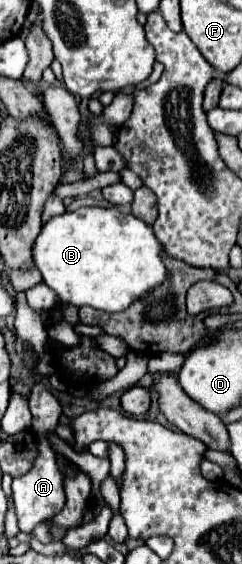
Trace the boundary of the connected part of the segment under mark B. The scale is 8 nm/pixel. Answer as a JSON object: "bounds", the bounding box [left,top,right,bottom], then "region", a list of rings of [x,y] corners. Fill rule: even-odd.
{"bounds":[32,207,166,313],"region":[[[80,207],[76,211],[56,215],[42,225],[32,245],[32,261],[40,269],[42,281],[54,289],[64,303],[76,307],[90,305],[108,313],[128,309],[134,299],[142,297],[148,289],[152,289],[152,285],[160,285],[160,281],[164,281],[166,269],[160,261],[160,253],[162,245],[156,241],[152,227],[118,207]]]}

